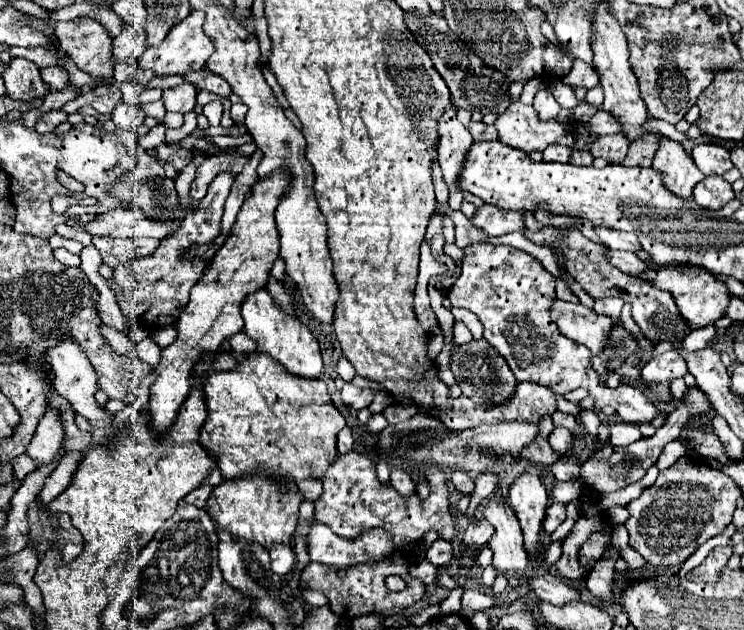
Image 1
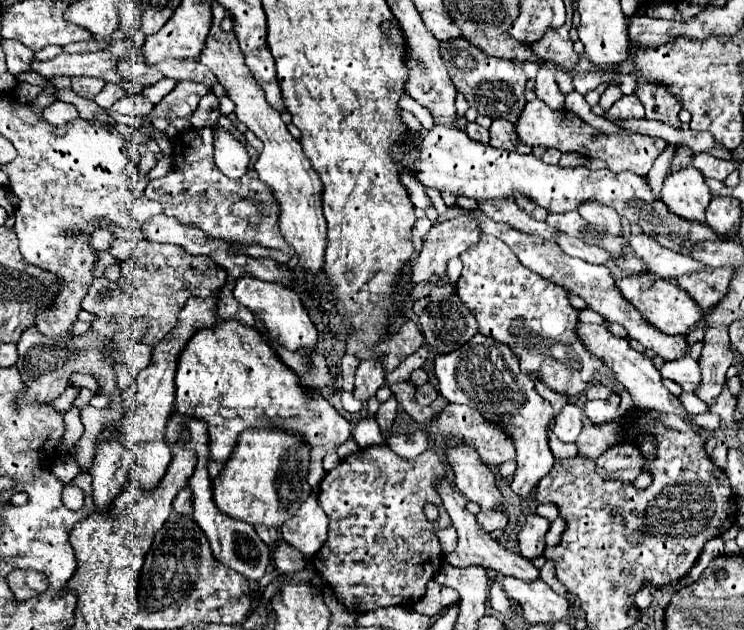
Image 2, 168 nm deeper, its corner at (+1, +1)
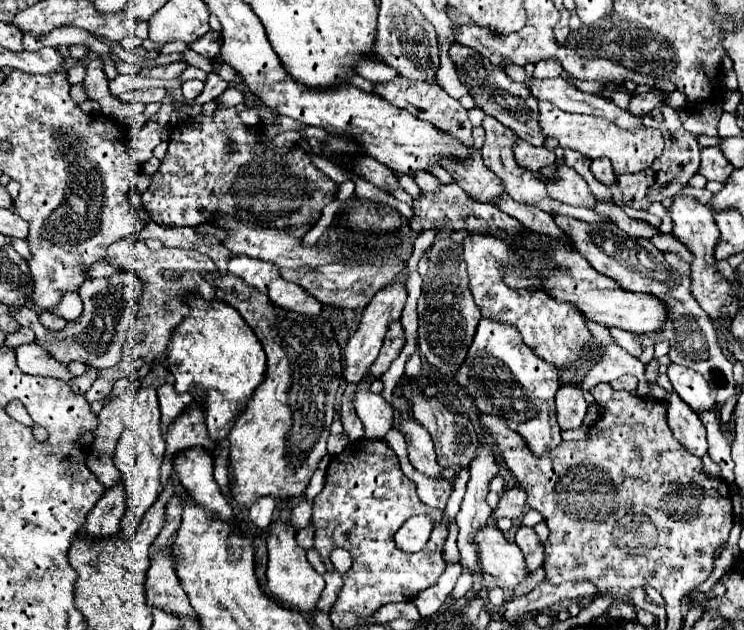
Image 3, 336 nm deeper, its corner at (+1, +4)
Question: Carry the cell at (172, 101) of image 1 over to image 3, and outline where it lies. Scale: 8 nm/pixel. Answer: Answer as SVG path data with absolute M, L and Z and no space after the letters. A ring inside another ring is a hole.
M188 80L188 82L184 82L184 84L182 84L184 98L192 102L192 100L202 92L202 88L204 88L204 84L202 84L200 80Z

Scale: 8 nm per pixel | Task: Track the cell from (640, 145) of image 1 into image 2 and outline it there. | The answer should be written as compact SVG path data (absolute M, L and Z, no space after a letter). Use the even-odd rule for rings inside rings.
M540 99L528 101L524 105L524 113L520 113L518 121L514 123L514 129L516 129L516 135L518 135L520 143L524 143L524 145L554 147L554 149L560 149L562 153L576 151L584 157L606 161L608 169L614 171L614 173L632 171L632 173L638 173L642 177L648 175L648 171L652 167L652 161L668 145L664 139L646 137L646 135L638 135L638 133L602 133L602 131L590 127L588 123L584 123L578 115L574 115L570 111L548 109Z

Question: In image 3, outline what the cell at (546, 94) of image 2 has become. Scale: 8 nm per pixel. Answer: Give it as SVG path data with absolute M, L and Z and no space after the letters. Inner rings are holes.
M548 58L548 60L542 60L536 64L536 70L534 70L534 78L558 78L562 74L562 68L560 68L560 62L556 62L556 58Z

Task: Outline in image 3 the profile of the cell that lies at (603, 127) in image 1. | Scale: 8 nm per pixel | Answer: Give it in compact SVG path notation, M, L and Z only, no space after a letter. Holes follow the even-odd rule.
M648 92L648 94L638 94L630 100L630 110L636 114L636 116L644 116L652 110L656 110L656 106L662 106L664 104L664 92Z

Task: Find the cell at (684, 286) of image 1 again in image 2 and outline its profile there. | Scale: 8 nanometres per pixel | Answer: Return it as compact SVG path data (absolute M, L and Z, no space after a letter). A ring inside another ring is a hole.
M640 273L640 275L630 275L624 279L616 281L618 289L622 291L622 295L636 307L640 309L640 313L654 325L658 327L662 333L668 335L686 335L690 333L696 323L700 319L704 319L704 311L696 305L696 301L692 301L692 297L688 297L688 293L684 293L684 289L680 289L676 279L654 279L650 273Z

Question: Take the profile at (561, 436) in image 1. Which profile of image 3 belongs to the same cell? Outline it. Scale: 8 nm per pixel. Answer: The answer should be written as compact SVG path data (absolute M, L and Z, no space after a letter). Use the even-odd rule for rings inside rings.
M580 382L564 384L556 394L556 408L558 408L558 422L562 430L580 428L586 416L588 404L584 400L584 392Z

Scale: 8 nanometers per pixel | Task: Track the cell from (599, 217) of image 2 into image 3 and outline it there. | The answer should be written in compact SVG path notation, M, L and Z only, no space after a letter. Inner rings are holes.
M562 158L556 160L556 182L548 182L546 190L548 196L554 200L560 200L564 204L582 206L582 208L594 208L596 200L592 198L592 192L588 190L588 184L580 174L576 174L572 168L564 164Z

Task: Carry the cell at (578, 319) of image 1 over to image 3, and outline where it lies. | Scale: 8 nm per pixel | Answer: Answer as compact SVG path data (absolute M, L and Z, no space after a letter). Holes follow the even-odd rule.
M674 392L664 398L664 404L668 406L670 414L670 430L674 438L692 454L706 456L708 442L706 442L706 428L700 422L698 414L692 412L692 408Z

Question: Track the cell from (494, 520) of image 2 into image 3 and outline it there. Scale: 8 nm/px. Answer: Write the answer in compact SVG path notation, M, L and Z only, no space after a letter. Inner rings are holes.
M514 486L514 488L508 488L508 490L504 490L504 494L500 496L500 504L498 504L498 508L494 510L494 516L492 516L492 520L498 520L498 518L502 518L502 516L506 516L506 518L518 518L522 512L524 512L524 508L526 508L526 492L524 492L524 488L520 488L520 486Z

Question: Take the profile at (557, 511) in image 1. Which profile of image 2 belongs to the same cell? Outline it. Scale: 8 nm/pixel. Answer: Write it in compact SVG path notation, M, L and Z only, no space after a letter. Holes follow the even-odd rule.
M528 515L524 529L518 535L518 547L522 557L526 559L534 559L544 551L544 535L550 529L550 521L542 515Z

